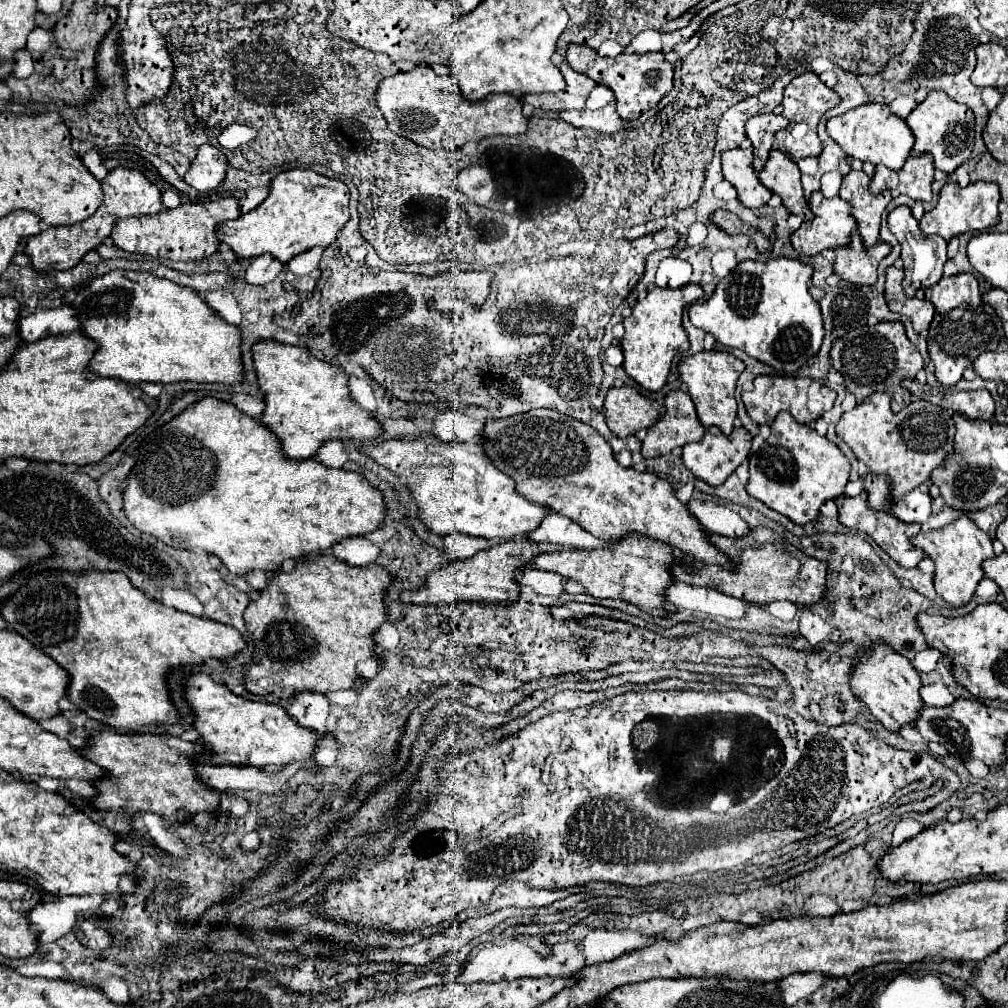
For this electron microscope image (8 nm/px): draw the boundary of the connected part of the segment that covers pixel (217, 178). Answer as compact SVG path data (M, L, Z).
M203 144L183 180L199 192L209 192L223 182L225 170L227 170L225 150L215 148L211 144Z

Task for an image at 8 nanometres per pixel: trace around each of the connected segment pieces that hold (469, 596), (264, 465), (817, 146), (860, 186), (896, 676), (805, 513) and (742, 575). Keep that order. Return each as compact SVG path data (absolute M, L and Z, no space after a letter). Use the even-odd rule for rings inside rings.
M507 540L503 544L495 544L489 550L481 550L473 558L449 562L441 570L429 574L427 582L417 592L403 592L401 600L409 604L451 604L459 600L485 600L485 602L517 602L519 600L519 584L517 572L523 572L535 556L551 550L571 550L561 544L549 542L531 542L531 540Z
M203 398L199 402L195 402L193 406L189 406L185 412L181 412L175 420L171 420L171 424L167 424L157 436L153 436L151 440L147 440L143 444L143 448L137 454L137 462L127 478L127 488L123 492L125 498L125 514L131 520L131 524L135 528L139 528L141 532L153 534L155 538L163 540L165 544L173 546L173 548L185 548L185 550L195 550L195 548L203 548L209 554L215 554L223 560L223 564L227 566L227 570L231 574L237 576L245 576L251 570L265 570L265 572L277 572L281 570L281 564L285 560L297 560L301 556L307 556L311 552L319 554L325 550L331 550L331 546L335 546L337 542L341 542L343 538L351 538L351 536L363 536L367 532L373 532L377 528L383 526L383 518L387 514L387 506L383 500L383 494L373 488L361 474L357 472L349 472L349 470L337 470L337 468L327 468L321 462L309 458L309 460L291 460L285 456L277 436L263 426L259 420L241 414L233 404L219 400L219 398Z
M805 72L801 76L793 78L791 84L783 92L783 102L781 102L783 116L789 120L789 126L783 128L783 130L779 130L777 136L775 136L779 150L785 152L793 162L799 162L801 158L807 158L807 156L819 156L823 152L823 144L821 144L821 140L817 136L817 124L819 124L821 116L829 108L837 106L839 102L841 102L841 98L837 96L837 92L831 90L831 88L827 88L819 80L817 74Z
M851 170L841 184L839 196L851 204L851 216L857 220L857 230L865 246L875 246L879 240L879 224L885 208L891 202L891 192L873 196L869 192L871 178L865 172Z
M875 644L869 652L857 658L851 688L857 698L861 698L869 712L891 732L899 732L903 726L913 726L917 722L917 714L923 710L923 700L919 696L921 678L905 656L893 652L887 644Z
M781 412L771 424L771 434L765 444L749 456L749 482L745 488L749 496L787 516L793 524L803 526L819 516L819 508L827 500L843 494L847 480L849 460L845 454L811 426L795 422L789 412Z
M755 528L751 530L745 538L725 538L725 536L717 536L717 534L709 534L709 540L731 558L731 562L727 566L703 566L703 564L695 564L693 572L681 570L681 566L677 566L677 570L673 570L673 578L691 586L701 586L701 588L711 588L723 594L729 594L733 598L739 598L747 604L771 604L775 600L789 600L797 606L813 606L817 602L821 602L823 592L825 592L825 576L827 576L827 562L811 558L807 554L803 554L801 550L789 546L777 532L769 530L769 528Z

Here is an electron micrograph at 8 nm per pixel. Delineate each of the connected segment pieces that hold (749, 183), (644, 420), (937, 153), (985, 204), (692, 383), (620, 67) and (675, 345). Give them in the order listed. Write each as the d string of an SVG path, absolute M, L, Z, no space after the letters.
M741 148L725 150L721 160L723 160L725 180L735 186L739 200L747 208L759 208L759 206L767 204L767 200L771 198L771 192L759 182L757 174L751 166L751 160L753 160L751 150L741 150Z
M633 386L611 388L605 396L605 422L619 438L653 426L659 418L659 404L641 396Z
M943 90L929 92L927 98L921 104L917 104L917 108L907 116L905 122L907 122L907 126L911 128L911 132L915 136L913 150L919 152L919 154L929 152L935 160L937 170L953 174L953 170L959 164L969 160L971 150L973 150L973 142L975 142L975 116L973 116L973 110L965 104L953 102L953 98L949 98L949 94L945 94Z
M949 182L941 188L939 202L931 212L925 212L919 226L925 234L937 234L945 238L947 242L955 236L961 236L965 232L981 232L989 230L999 222L999 186L997 184L987 184L987 182L973 182L965 188L961 188L955 182Z
M709 350L687 356L679 362L679 376L687 384L687 392L695 402L697 416L703 426L717 426L723 434L731 434L733 420L737 416L737 402L735 402L735 382L739 374L745 370L745 364L729 352Z
M569 44L567 62L573 70L589 76L597 84L605 84L615 92L617 114L623 120L635 120L643 112L655 108L659 100L673 90L673 66L663 58L661 52L649 54L619 54L615 58L603 58L585 44Z
M687 284L683 288L671 290L671 288L653 288L649 290L647 298L639 300L633 308L633 314L623 320L625 336L621 338L623 348L623 368L627 376L631 376L637 384L641 384L645 390L661 390L667 382L667 374L671 368L671 362L675 354L689 350L687 332L681 326L683 308L703 298L703 290L697 284Z

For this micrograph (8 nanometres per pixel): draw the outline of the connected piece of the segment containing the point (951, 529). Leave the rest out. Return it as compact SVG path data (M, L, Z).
M967 516L957 518L955 522L929 532L919 532L913 540L913 546L921 548L935 562L935 590L937 594L949 602L951 606L965 606L973 594L977 584L983 578L981 562L993 556L991 538L979 530Z

